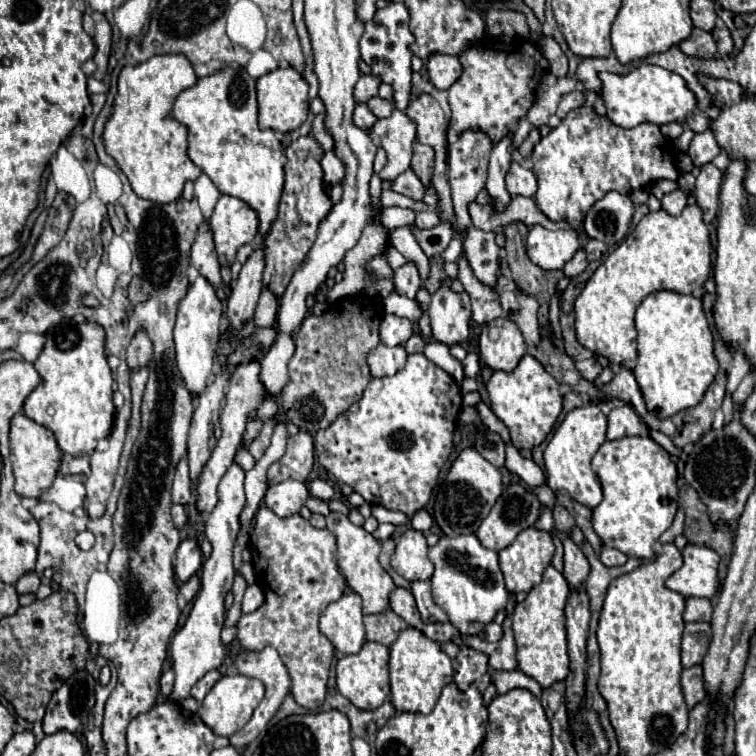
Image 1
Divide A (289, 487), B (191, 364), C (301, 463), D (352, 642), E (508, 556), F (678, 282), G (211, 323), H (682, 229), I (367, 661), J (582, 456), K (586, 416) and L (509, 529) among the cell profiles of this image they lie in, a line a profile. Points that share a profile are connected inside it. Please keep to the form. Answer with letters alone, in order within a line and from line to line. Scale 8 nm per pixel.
A
B G
C
D
E
F H
I
J K
L

